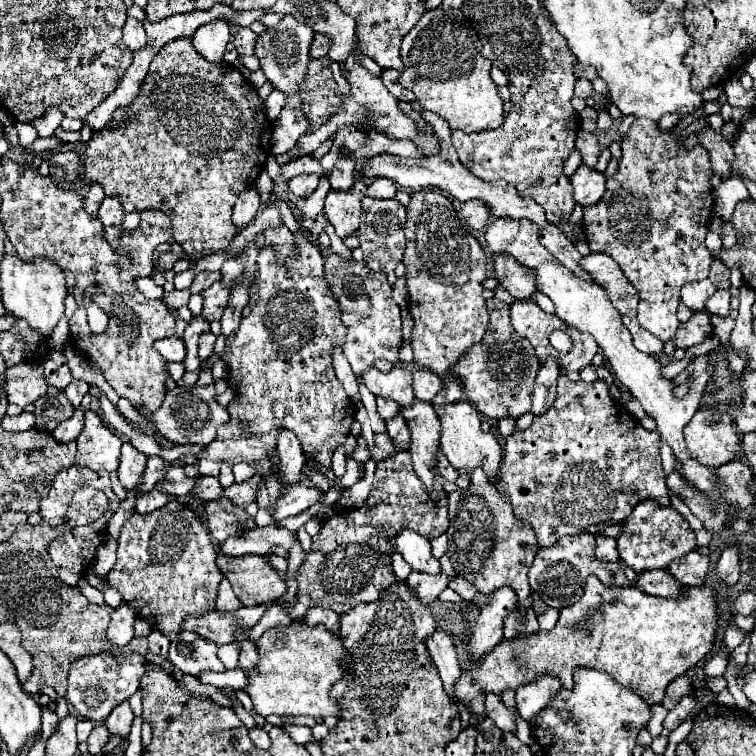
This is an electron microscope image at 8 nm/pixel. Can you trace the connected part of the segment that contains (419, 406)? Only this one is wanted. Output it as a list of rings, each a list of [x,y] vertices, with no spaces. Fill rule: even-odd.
[[[416,402],[412,408],[402,408],[400,414],[408,420],[408,428],[412,432],[410,454],[416,474],[422,478],[430,498],[434,504],[440,502],[440,494],[434,490],[434,480],[438,478],[434,468],[438,464],[438,446],[440,446],[440,420],[432,404]]]

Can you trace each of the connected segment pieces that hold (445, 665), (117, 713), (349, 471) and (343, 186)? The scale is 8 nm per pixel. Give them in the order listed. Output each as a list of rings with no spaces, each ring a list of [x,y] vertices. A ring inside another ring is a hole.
[[[436,628],[436,632],[432,636],[428,636],[426,646],[428,646],[432,662],[436,664],[436,670],[444,682],[444,690],[450,694],[452,702],[456,702],[452,690],[454,690],[454,680],[458,680],[458,676],[460,676],[460,666],[458,666],[452,638],[446,632]]]
[[[128,702],[118,704],[118,708],[112,710],[112,714],[106,720],[106,726],[110,730],[110,734],[120,734],[122,738],[126,738],[130,734],[130,726],[132,726],[132,708]]]
[[[350,458],[346,462],[346,472],[340,478],[340,486],[343,488],[350,487],[359,480],[360,472],[359,468],[363,463],[355,461],[353,458]]]
[[[338,162],[328,180],[334,190],[348,190],[354,180],[354,162]]]

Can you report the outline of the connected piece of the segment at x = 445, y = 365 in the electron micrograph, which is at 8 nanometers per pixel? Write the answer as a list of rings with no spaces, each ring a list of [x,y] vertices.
[[[422,190],[414,192],[410,198],[410,204],[406,206],[408,220],[406,220],[406,252],[404,252],[404,264],[406,264],[406,288],[410,294],[410,314],[414,318],[414,330],[412,330],[412,348],[414,348],[414,362],[420,368],[426,368],[440,376],[442,390],[434,396],[432,404],[444,404],[444,402],[456,402],[462,400],[462,380],[458,374],[454,374],[454,366],[458,364],[460,356],[482,340],[486,326],[488,326],[488,310],[486,300],[482,296],[484,280],[488,278],[488,258],[476,236],[470,232],[470,228],[460,220],[458,212],[454,210],[454,204],[448,196],[444,196],[438,190]]]

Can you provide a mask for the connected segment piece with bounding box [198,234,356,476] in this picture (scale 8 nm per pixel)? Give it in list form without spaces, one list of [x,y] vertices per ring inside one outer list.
[[[294,234],[294,252],[296,256],[280,258],[276,246],[268,244],[258,254],[260,284],[256,292],[250,292],[248,300],[252,314],[242,318],[236,336],[228,338],[228,384],[236,392],[234,400],[228,404],[230,424],[224,424],[218,432],[218,438],[200,454],[198,466],[202,476],[218,476],[222,460],[230,464],[254,464],[260,458],[268,458],[268,452],[276,448],[276,432],[280,428],[292,430],[298,436],[306,458],[330,468],[334,450],[342,446],[350,434],[350,426],[356,416],[356,404],[344,392],[332,364],[332,352],[336,348],[342,348],[346,340],[346,328],[340,318],[340,308],[326,282],[324,258],[320,254],[320,248],[306,236]]]

